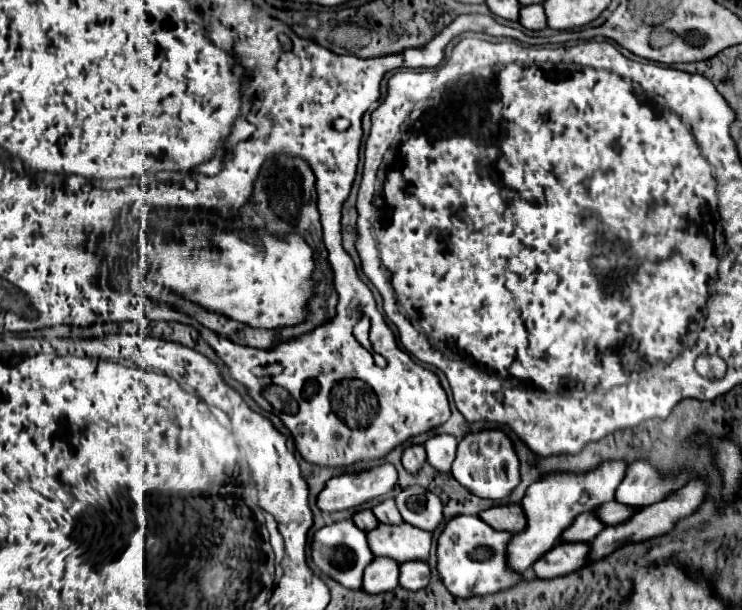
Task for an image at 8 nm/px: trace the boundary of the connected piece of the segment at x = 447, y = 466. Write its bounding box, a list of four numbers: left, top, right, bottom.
[425,434,457,472]

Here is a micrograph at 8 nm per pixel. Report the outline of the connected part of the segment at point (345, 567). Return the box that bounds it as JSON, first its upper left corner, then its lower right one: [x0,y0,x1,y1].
[311,520,373,590]

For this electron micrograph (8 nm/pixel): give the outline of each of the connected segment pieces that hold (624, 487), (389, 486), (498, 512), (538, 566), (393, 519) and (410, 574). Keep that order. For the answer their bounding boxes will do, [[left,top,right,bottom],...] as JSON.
[[615,460,687,508],[317,464,397,512],[479,504,525,532],[531,544,589,580],[373,498,403,524],[399,562,431,592]]

